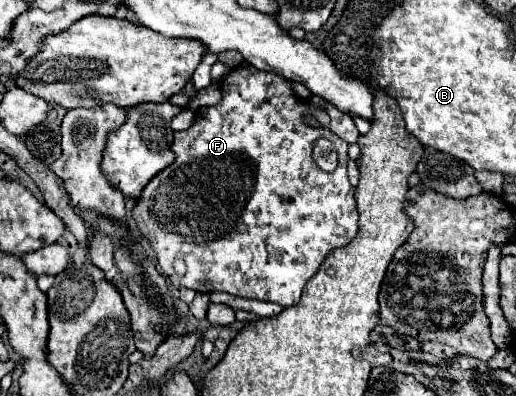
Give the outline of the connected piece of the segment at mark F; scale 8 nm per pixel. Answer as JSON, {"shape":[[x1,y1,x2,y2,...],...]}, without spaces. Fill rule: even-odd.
{"shape":[[239,66,233,70,233,74,225,76,223,82,219,84,223,90,223,100,215,106,205,106,199,108,195,112,195,122,191,128,183,130,183,132,175,132,175,134,183,134,183,138,179,138,179,152,177,152,177,160,163,168,159,174,153,176,153,180,149,180,149,184,143,188,141,196,137,198,137,204,133,208,133,220,139,224,141,234,151,242,151,248,157,254,159,266,163,268,165,276,169,276,171,284,175,288,191,288,195,292,227,292,239,298,255,298,255,300,263,300,263,302,275,302,283,308,295,306,299,302,299,296,307,284,307,280,317,272,317,268,321,266,321,262,325,260,325,256,339,248,345,246,353,240,353,236,357,234,357,200,355,200,355,188,351,186,349,178,347,178,347,142,341,140,335,132,331,132,329,128,329,116,319,110,317,106,311,106,297,98,289,86,287,80,283,80,283,76,277,76,275,72,261,72,253,66],[305,116,313,116,319,126,309,126,307,122,303,122],[317,138,329,138,335,148,339,150,339,166,333,172,323,172,311,158,311,150,313,150,313,142]]}

